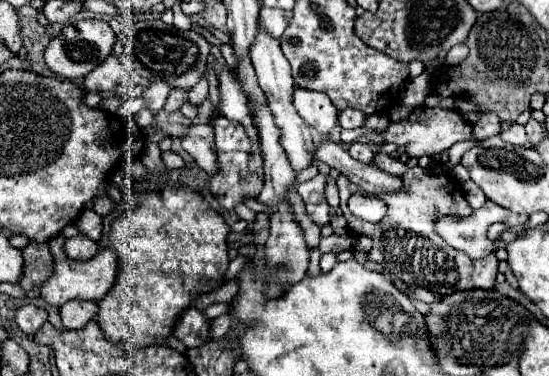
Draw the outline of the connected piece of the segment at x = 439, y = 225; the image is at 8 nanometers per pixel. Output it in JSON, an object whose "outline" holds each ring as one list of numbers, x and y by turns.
{"outline":[[487,201,481,209,473,211,469,217,453,217,441,215,435,219,435,231,455,249,463,251,471,259,483,259,491,251,495,251,493,241,487,239,487,227,491,223,511,223,511,227,519,227,527,223,527,215,509,213,509,209,501,209]]}

